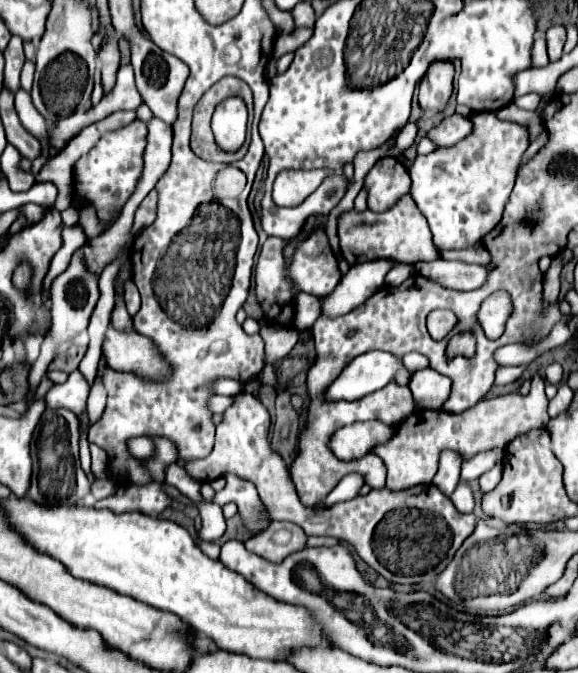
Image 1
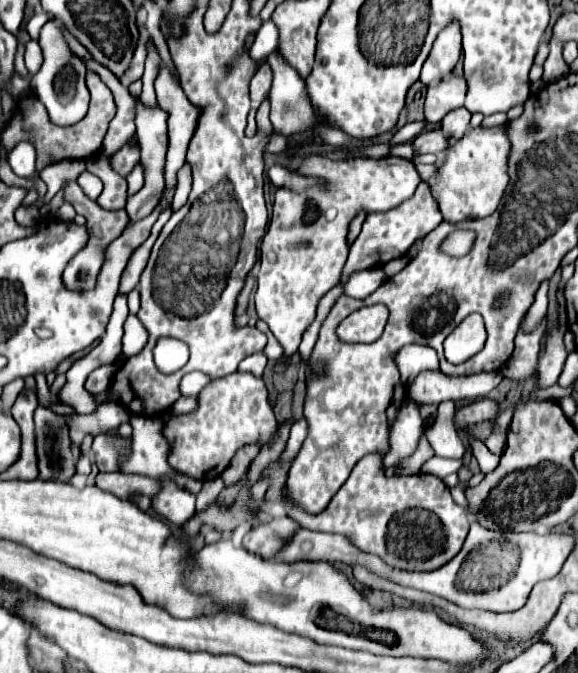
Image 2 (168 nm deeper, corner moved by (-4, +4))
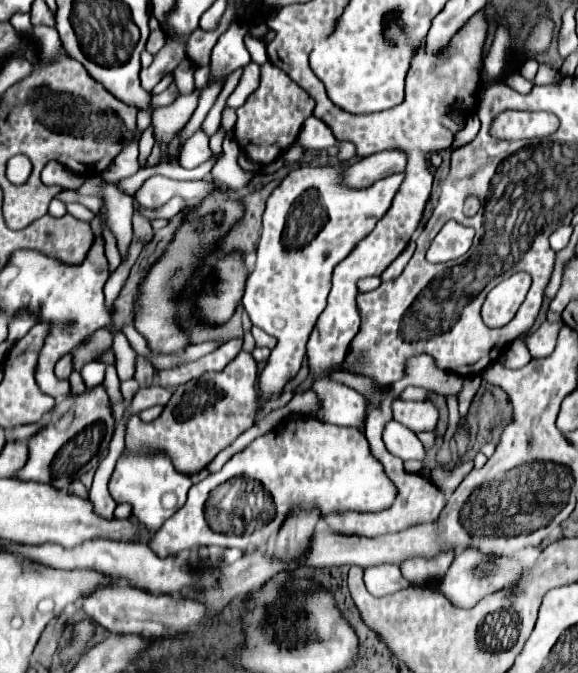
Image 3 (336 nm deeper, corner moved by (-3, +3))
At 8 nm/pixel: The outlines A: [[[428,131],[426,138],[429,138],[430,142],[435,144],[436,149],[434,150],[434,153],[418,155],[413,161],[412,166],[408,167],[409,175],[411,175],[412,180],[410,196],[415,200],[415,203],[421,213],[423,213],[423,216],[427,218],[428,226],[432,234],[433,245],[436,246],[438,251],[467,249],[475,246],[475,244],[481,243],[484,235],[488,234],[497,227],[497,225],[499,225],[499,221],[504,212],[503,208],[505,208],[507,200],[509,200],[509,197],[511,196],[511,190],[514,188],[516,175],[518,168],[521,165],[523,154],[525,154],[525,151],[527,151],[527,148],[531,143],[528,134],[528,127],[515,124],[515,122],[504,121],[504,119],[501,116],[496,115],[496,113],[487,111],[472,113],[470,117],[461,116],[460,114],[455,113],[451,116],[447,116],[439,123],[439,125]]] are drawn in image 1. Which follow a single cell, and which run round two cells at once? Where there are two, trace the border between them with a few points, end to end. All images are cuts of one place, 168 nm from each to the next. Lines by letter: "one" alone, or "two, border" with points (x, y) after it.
A: two, border (470, 117), (471, 130), (468, 134), (454, 145), (438, 147), (436, 149)

